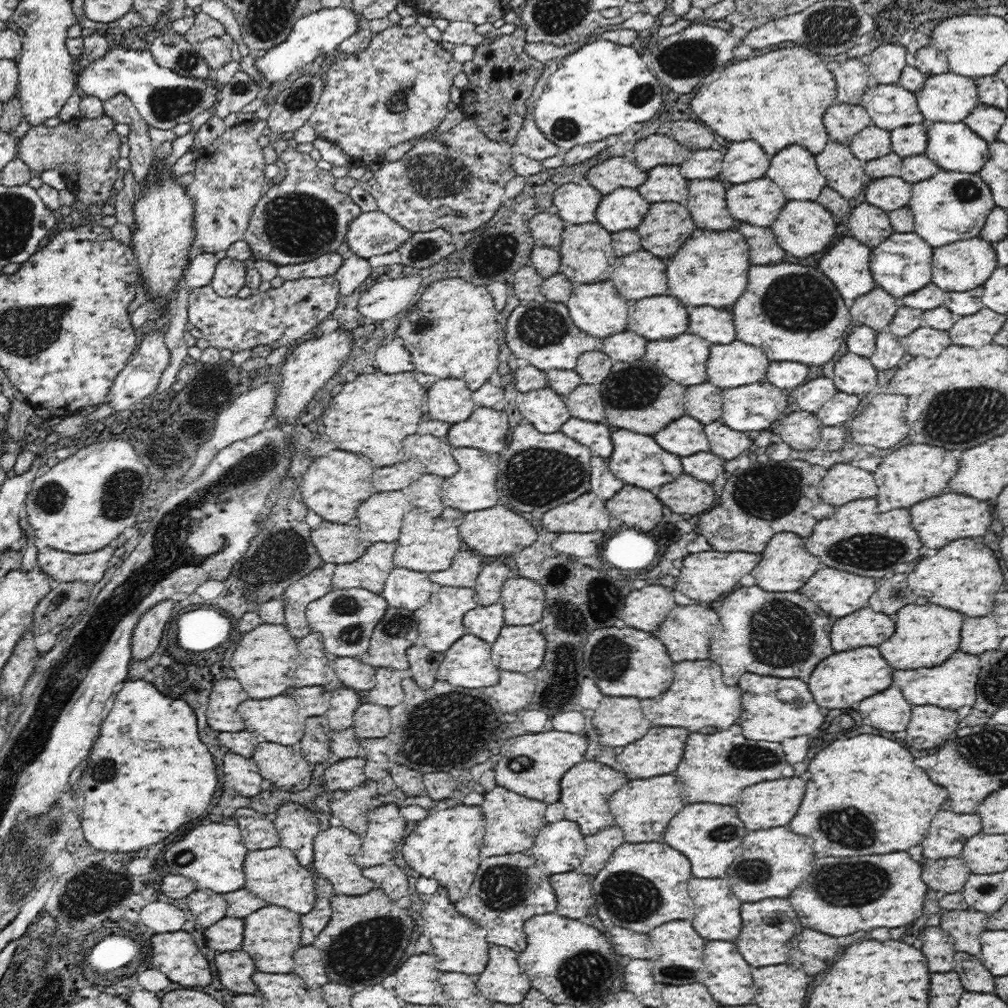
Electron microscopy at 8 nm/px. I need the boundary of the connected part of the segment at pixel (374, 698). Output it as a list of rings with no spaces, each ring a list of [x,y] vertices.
[[[376,668],[376,686],[367,691],[368,703],[374,703],[391,709],[404,702],[405,692],[402,681],[406,673],[388,668]]]

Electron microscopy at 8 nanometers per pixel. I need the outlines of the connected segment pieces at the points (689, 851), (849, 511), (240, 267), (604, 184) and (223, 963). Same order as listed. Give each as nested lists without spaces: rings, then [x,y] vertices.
[[[690,804],[682,808],[668,824],[663,841],[688,856],[696,878],[718,878],[741,855],[743,838],[749,831],[740,822],[734,806],[720,804]]]
[[[860,499],[853,500],[837,507],[836,513],[828,519],[820,520],[813,526],[812,534],[805,538],[805,547],[811,555],[814,555],[820,563],[826,564],[836,570],[844,570],[858,576],[868,578],[884,578],[884,576],[894,576],[896,573],[907,572],[907,564],[920,558],[920,538],[912,528],[910,522],[910,512],[900,508],[884,514],[868,514],[858,508],[862,504]]]
[[[226,257],[216,263],[215,274],[210,286],[221,297],[234,296],[245,284],[244,261]]]
[[[623,155],[588,169],[585,183],[605,196],[618,187],[637,189],[646,182],[647,174],[648,171],[640,169],[634,160]]]
[[[222,952],[216,957],[216,970],[222,984],[238,994],[258,992],[252,974],[256,972],[254,960],[246,952]]]

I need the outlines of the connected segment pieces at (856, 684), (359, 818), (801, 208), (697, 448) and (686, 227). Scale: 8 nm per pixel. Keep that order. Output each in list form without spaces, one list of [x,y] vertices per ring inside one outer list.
[[[861,646],[828,656],[816,666],[816,670],[808,680],[814,700],[822,708],[830,708],[830,710],[850,708],[852,704],[862,702],[864,698],[890,688],[890,684],[892,684],[892,666],[882,658],[878,648],[872,648],[872,646]]]
[[[367,778],[360,786],[346,791],[344,798],[334,799],[330,803],[331,814],[340,818],[344,827],[362,836],[367,831],[368,811],[380,806],[379,789],[377,782]]]
[[[787,201],[784,208],[780,211],[780,216],[772,224],[772,230],[776,234],[776,240],[782,249],[786,250],[790,256],[796,258],[806,258],[812,254],[826,252],[832,242],[839,236],[839,223],[832,216],[832,213],[816,201]]]
[[[688,415],[681,416],[666,428],[660,429],[654,437],[664,451],[676,456],[693,456],[698,452],[710,451],[704,425]]]
[[[651,203],[648,214],[642,219],[642,224],[638,226],[642,249],[648,250],[656,256],[662,256],[662,258],[674,254],[682,246],[682,242],[686,242],[692,236],[692,232],[696,230],[692,216],[688,212],[689,210],[680,204]]]

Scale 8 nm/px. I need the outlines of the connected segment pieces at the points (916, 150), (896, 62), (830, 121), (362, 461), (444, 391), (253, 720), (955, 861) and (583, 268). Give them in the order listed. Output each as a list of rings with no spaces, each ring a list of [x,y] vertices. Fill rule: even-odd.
[[[926,123],[910,124],[891,130],[893,151],[903,159],[925,154],[927,140]]]
[[[876,44],[868,68],[872,80],[878,84],[896,84],[906,66],[906,48],[894,44]]]
[[[835,102],[824,114],[823,124],[826,124],[830,140],[848,145],[857,132],[872,125],[873,122],[861,105]]]
[[[332,450],[328,456],[316,458],[308,466],[302,478],[302,500],[308,511],[320,516],[323,521],[348,524],[357,518],[357,508],[376,492],[372,486],[372,462],[366,456]]]
[[[439,379],[438,382],[428,388],[425,402],[427,403],[428,413],[432,418],[455,425],[468,420],[472,411],[479,407],[471,396],[472,391],[464,380]]]
[[[275,696],[270,700],[246,700],[237,708],[241,720],[244,722],[243,728],[255,732],[265,742],[274,742],[274,744],[283,746],[297,747],[301,738],[304,736],[304,716],[299,710],[298,703],[294,697]]]
[[[960,857],[929,861],[923,866],[923,880],[927,886],[940,894],[952,894],[963,890],[971,870]]]
[[[597,222],[566,225],[558,249],[561,257],[559,272],[564,273],[572,284],[592,284],[608,280],[618,258],[613,252],[611,232]]]

